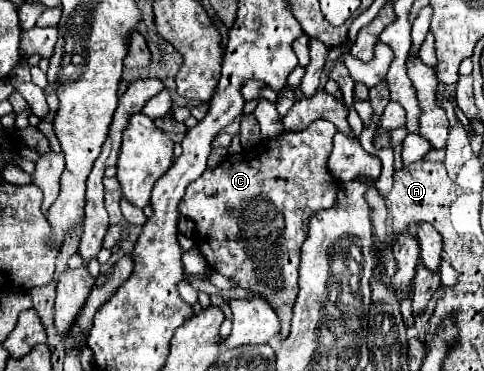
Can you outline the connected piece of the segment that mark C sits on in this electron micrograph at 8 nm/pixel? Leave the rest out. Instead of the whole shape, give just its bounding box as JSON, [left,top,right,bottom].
[178,119,340,339]

